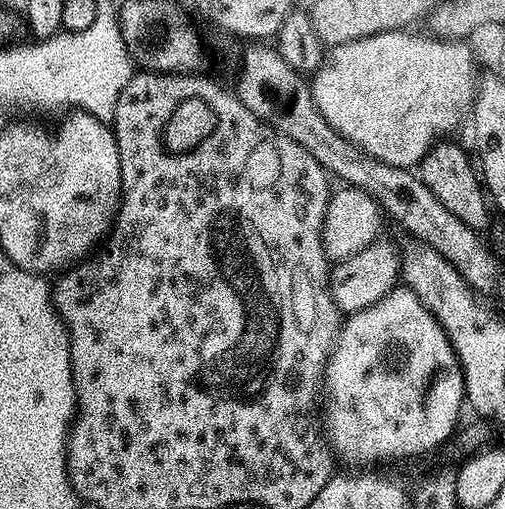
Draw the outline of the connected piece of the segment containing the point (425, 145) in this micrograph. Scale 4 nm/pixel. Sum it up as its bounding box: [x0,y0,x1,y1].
[310,30,477,169]

